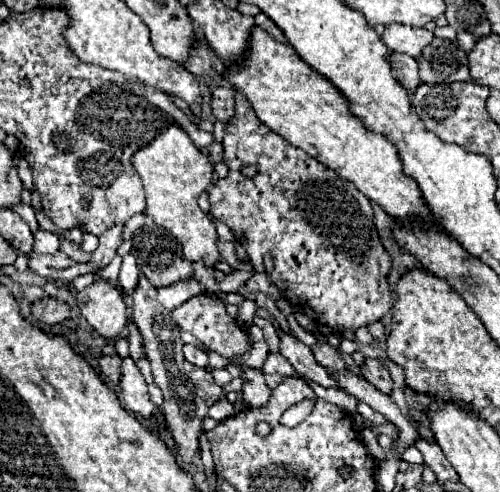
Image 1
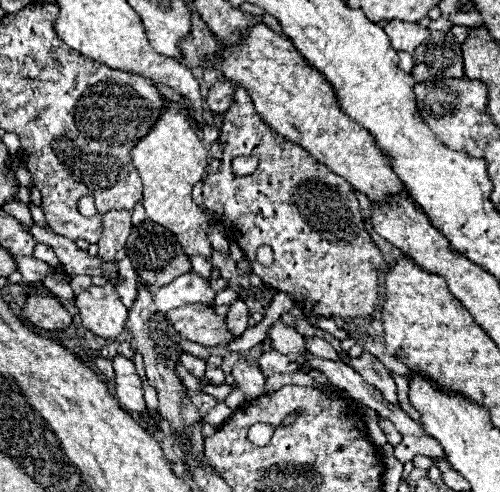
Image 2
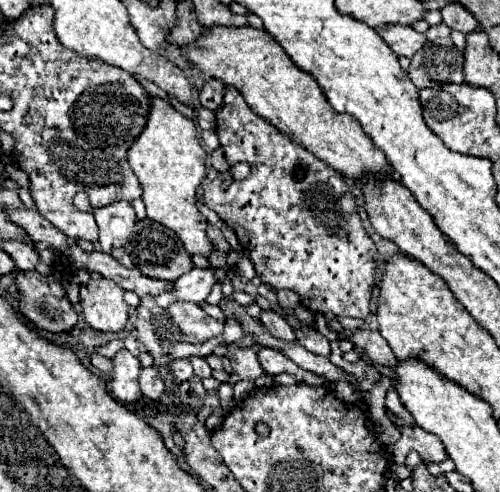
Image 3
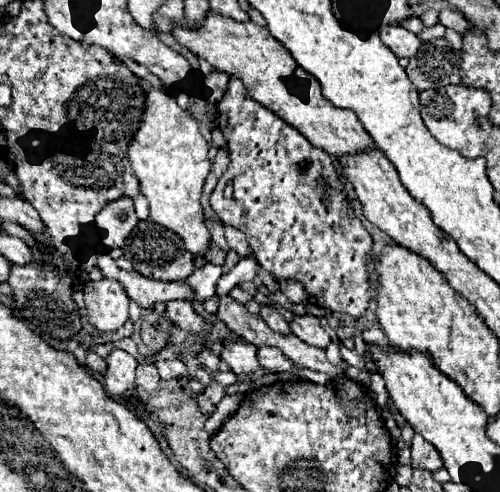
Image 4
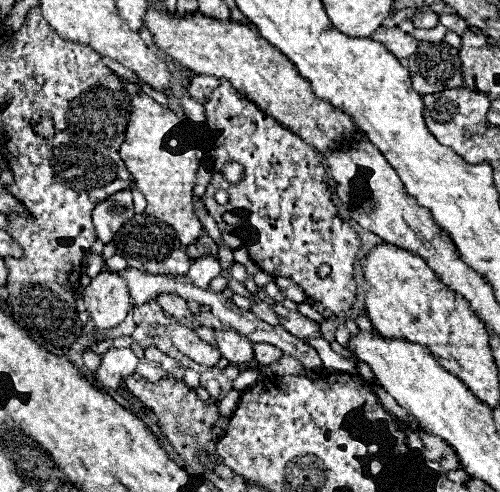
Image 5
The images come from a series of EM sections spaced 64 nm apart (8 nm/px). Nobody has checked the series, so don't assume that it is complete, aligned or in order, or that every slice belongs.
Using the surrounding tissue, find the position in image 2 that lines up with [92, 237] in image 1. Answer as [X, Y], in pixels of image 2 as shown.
[92, 241]

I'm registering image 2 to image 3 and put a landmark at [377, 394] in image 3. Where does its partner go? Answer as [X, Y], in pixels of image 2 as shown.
[379, 394]

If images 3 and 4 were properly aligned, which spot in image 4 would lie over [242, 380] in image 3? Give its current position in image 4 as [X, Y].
[243, 382]

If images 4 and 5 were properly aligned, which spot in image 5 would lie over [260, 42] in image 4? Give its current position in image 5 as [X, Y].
[252, 45]

